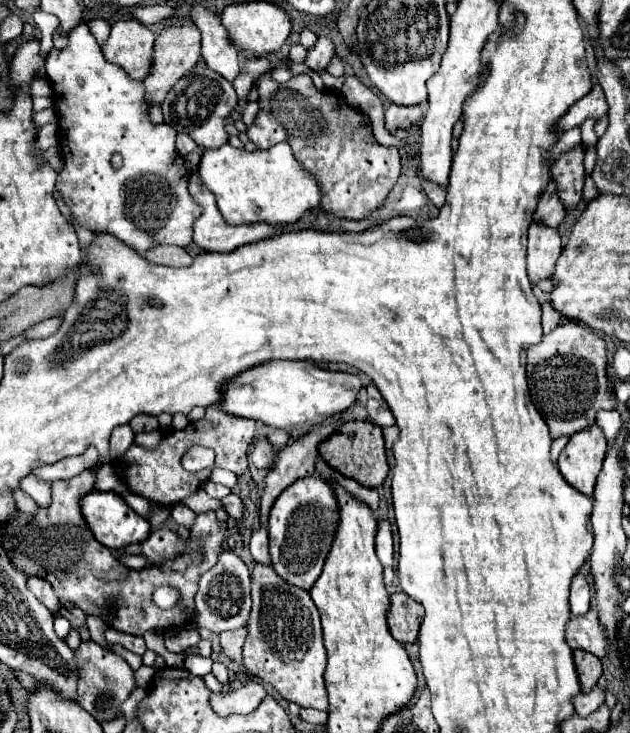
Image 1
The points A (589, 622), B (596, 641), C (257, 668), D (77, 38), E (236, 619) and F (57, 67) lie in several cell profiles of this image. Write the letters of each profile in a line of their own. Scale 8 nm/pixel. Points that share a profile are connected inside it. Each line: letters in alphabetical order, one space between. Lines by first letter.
A B
C
D F
E

